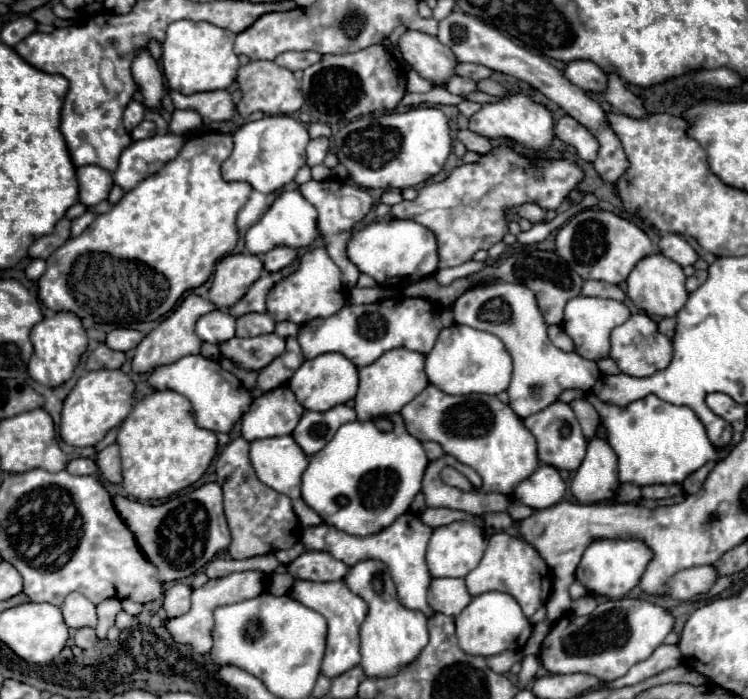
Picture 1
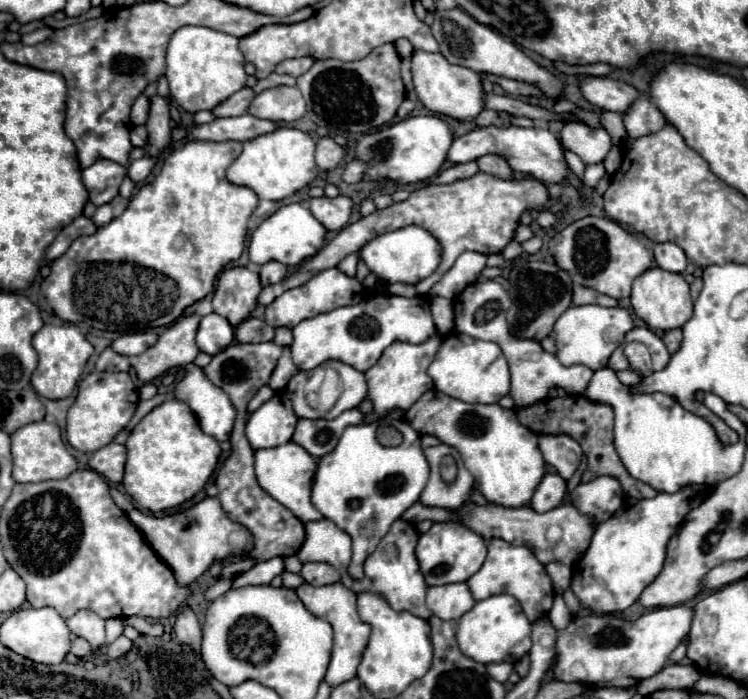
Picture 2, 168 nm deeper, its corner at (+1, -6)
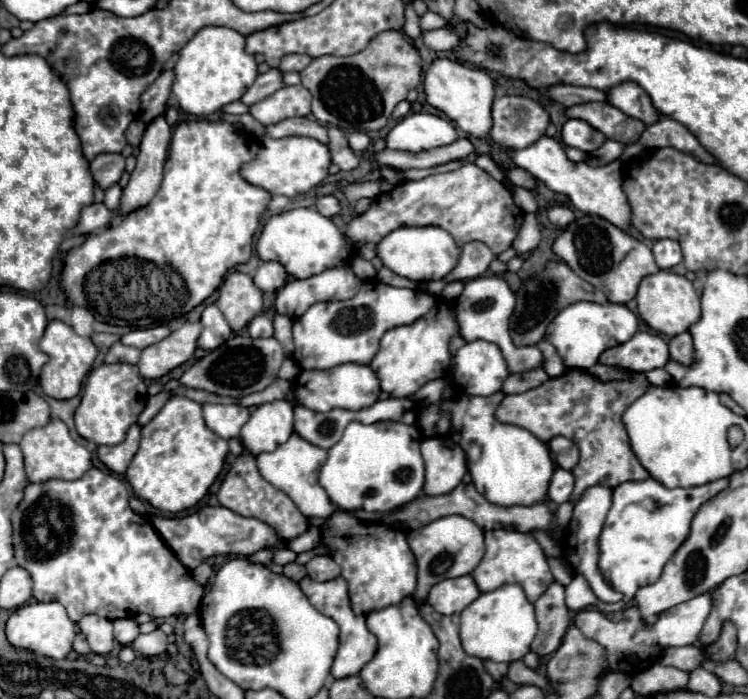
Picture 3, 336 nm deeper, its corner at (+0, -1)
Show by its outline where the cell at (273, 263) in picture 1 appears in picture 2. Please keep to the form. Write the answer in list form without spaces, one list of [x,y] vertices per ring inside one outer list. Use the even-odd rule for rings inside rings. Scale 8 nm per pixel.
[[[267,262],[261,266],[259,278],[261,278],[261,286],[265,284],[279,284],[287,274],[287,266],[281,262]]]

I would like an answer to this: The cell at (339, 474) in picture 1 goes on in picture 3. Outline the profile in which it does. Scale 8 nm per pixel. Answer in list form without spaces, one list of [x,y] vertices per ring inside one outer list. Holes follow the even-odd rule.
[[[380,421],[372,425],[364,423],[350,423],[344,429],[342,439],[328,449],[328,459],[320,469],[320,485],[328,493],[330,501],[344,509],[344,511],[368,511],[368,513],[384,513],[396,507],[402,507],[422,495],[424,487],[424,461],[420,457],[420,443],[424,439],[424,433],[418,425],[406,425],[400,421]]]

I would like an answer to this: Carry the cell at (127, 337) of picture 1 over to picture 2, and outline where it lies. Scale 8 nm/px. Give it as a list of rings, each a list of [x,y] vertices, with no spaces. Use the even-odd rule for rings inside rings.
[[[143,332],[143,334],[125,334],[121,338],[117,338],[111,348],[117,352],[117,354],[123,354],[123,356],[137,356],[141,352],[145,352],[145,348],[153,346],[157,342],[157,334],[151,334],[151,332]]]

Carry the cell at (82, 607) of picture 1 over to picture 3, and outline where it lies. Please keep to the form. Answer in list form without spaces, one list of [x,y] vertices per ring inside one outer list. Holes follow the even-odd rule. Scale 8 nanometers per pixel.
[[[84,615],[78,621],[80,631],[86,635],[86,641],[90,643],[90,649],[98,655],[108,655],[114,645],[112,635],[112,621],[104,619],[100,615]]]

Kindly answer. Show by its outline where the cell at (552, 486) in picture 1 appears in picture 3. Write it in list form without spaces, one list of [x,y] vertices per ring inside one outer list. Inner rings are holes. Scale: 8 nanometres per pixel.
[[[556,467],[554,475],[550,479],[550,485],[548,485],[548,501],[560,505],[560,503],[564,503],[564,501],[570,499],[572,489],[574,489],[574,477],[572,477],[572,473],[566,471],[566,469]]]

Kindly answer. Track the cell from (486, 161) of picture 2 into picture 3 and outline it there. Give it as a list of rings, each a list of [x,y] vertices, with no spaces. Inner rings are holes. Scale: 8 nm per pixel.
[[[520,167],[502,169],[502,171],[504,171],[504,175],[510,179],[510,183],[520,185],[520,187],[524,187],[524,189],[534,189],[534,177],[532,177],[528,171],[524,171],[524,169],[520,169]]]

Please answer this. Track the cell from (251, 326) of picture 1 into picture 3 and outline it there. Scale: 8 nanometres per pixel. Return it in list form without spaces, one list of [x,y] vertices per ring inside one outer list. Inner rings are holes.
[[[256,315],[250,323],[248,323],[248,333],[252,339],[258,337],[272,337],[274,329],[272,329],[272,319],[266,315]]]

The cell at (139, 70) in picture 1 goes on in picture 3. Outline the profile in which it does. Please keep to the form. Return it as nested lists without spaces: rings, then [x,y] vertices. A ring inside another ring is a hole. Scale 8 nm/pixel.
[[[158,115],[144,131],[136,169],[130,175],[130,183],[122,191],[120,215],[124,215],[126,211],[134,211],[134,207],[146,205],[158,191],[170,139],[170,125],[166,123],[164,115]]]

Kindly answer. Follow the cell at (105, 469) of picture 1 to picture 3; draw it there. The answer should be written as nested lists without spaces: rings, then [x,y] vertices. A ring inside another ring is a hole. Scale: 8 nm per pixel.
[[[128,431],[126,439],[112,447],[98,447],[98,459],[114,473],[124,473],[128,469],[128,463],[138,451],[140,443],[140,431]]]

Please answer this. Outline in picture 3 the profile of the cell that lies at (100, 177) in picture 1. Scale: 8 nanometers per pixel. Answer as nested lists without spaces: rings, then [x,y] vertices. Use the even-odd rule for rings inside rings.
[[[102,153],[90,163],[90,173],[98,187],[104,191],[116,185],[124,173],[124,157],[116,153]]]

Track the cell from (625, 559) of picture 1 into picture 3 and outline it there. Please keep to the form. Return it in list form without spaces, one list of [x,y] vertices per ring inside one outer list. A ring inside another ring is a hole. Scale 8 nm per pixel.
[[[652,477],[642,483],[618,485],[614,489],[612,507],[598,539],[598,553],[600,553],[598,567],[606,583],[610,583],[616,591],[624,595],[624,601],[606,605],[600,611],[614,613],[624,609],[630,603],[630,599],[634,599],[640,587],[658,581],[662,567],[680,547],[682,539],[686,539],[694,511],[698,511],[698,507],[706,503],[706,499],[712,499],[726,487],[728,487],[728,479],[718,479],[692,489],[682,489],[682,487],[666,489],[662,483],[658,483]]]

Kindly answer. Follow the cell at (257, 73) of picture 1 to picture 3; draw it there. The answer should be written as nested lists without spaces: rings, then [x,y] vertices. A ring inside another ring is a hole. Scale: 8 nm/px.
[[[302,85],[282,87],[250,107],[250,115],[262,125],[278,123],[288,117],[306,117],[310,113],[310,91]]]

